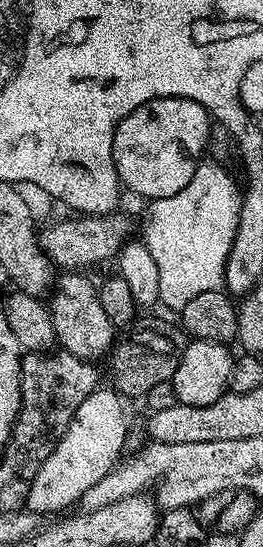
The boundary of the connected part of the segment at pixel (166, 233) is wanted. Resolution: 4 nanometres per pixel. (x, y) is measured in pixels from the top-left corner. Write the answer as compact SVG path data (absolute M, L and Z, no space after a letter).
M197 162L194 177L186 185L186 189L178 189L174 197L151 200L149 223L144 227L142 242L150 249L150 257L154 257L154 265L158 265L158 285L160 286L159 302L165 303L172 313L179 313L198 293L215 291L223 288L224 266L230 253L235 231L238 229L241 203L241 188L228 176L224 167L216 163Z

